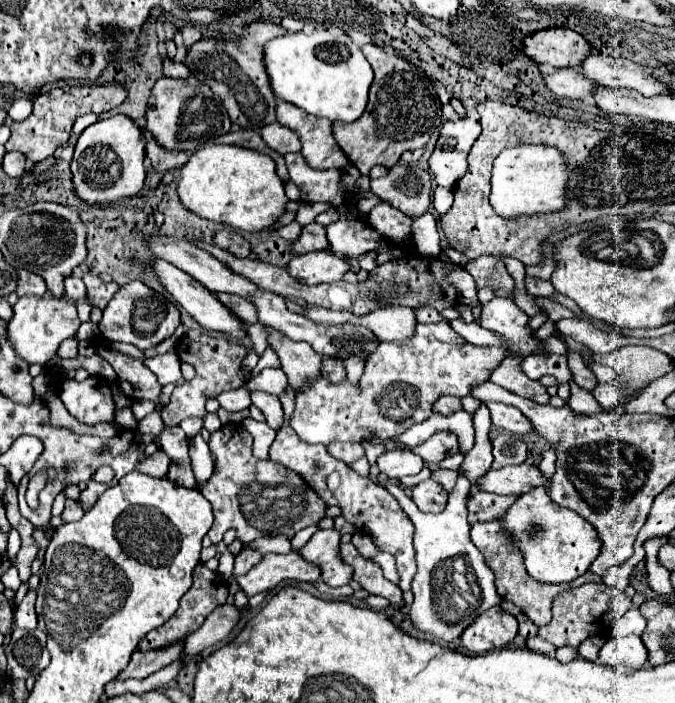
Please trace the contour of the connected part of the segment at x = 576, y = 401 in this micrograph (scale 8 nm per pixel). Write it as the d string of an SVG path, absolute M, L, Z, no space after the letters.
M573 379L569 381L571 396L569 397L569 407L573 409L573 413L577 415L597 415L597 413L605 413L607 409L603 409L597 399L593 397L591 391L581 389Z

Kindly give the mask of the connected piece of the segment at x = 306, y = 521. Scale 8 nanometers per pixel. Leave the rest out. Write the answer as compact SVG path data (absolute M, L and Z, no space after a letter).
M223 425L215 433L211 433L209 449L211 449L211 453L215 455L217 461L215 461L215 471L213 471L211 479L201 487L201 493L213 505L215 523L207 533L213 543L219 543L227 529L237 529L237 537L243 543L253 543L259 537L279 535L279 533L283 533L291 539L297 531L301 531L309 525L315 525L319 519L325 517L325 507L327 507L325 501L319 499L319 495L297 473L289 471L281 463L275 463L271 459L263 461L263 459L257 459L253 455L253 437L245 427L241 427L241 425Z

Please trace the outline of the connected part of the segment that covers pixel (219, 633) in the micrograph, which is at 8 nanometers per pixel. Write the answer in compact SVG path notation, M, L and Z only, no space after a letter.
M221 605L219 609L215 609L205 623L187 637L187 645L183 647L183 655L187 659L195 657L197 653L201 653L203 649L215 645L217 641L221 641L223 637L229 635L229 631L233 629L233 625L239 621L239 611L235 605Z

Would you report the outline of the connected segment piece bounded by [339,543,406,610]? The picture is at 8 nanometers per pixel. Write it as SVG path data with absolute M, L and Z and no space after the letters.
M341 543L339 545L339 553L341 553L341 561L355 569L353 579L359 581L363 585L363 589L367 589L373 595L381 595L381 597L388 599L391 607L395 610L403 609L406 606L401 589L395 583L387 581L383 577L381 567L375 561L363 557L355 549L353 543Z

